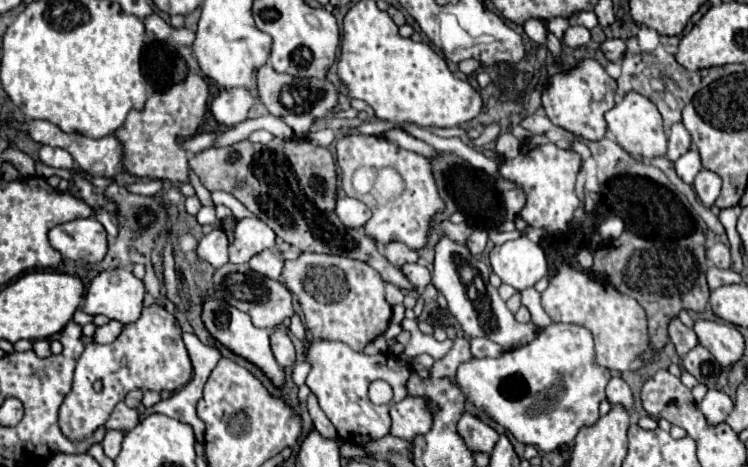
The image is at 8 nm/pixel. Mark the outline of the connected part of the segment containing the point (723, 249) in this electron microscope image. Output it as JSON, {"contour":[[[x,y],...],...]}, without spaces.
{"contour":[[[714,244],[708,252],[706,252],[706,256],[708,256],[708,260],[714,264],[714,266],[718,266],[718,268],[730,268],[730,264],[732,264],[732,260],[730,260],[730,248],[726,246],[726,244]]]}

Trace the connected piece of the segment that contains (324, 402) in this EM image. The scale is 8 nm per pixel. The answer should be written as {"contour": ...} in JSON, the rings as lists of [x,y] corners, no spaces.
{"contour":[[[314,340],[308,346],[306,360],[312,364],[312,370],[306,378],[310,390],[318,396],[322,412],[338,430],[338,438],[350,444],[366,444],[370,440],[378,440],[390,432],[390,404],[376,406],[368,398],[368,386],[374,380],[386,380],[392,390],[392,402],[400,402],[406,396],[406,382],[412,374],[412,366],[400,364],[392,352],[368,356],[364,352],[354,352],[346,344]]]}

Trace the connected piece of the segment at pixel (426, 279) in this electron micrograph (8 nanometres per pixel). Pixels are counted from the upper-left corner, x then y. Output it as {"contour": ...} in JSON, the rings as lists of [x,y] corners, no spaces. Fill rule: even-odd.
{"contour":[[[404,264],[402,266],[402,272],[404,276],[418,288],[418,290],[424,290],[428,284],[430,284],[430,270],[424,266],[424,264]]]}

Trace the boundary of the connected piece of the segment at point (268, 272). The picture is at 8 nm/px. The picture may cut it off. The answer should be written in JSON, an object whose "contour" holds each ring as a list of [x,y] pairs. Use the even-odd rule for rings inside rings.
{"contour":[[[264,250],[264,252],[256,254],[256,256],[252,256],[252,260],[248,262],[248,266],[250,266],[254,272],[262,274],[262,276],[268,276],[268,278],[272,278],[272,280],[278,280],[280,274],[282,274],[284,262],[276,256],[274,250]]]}

